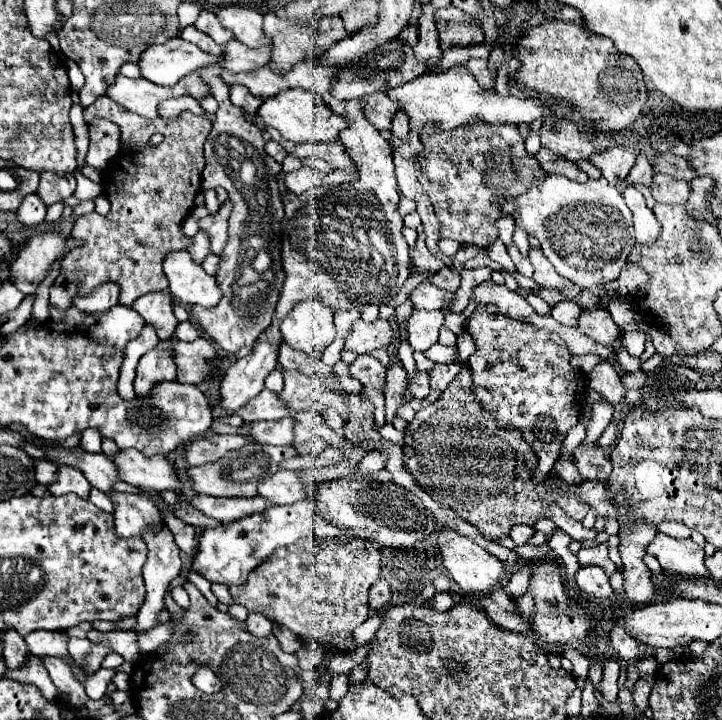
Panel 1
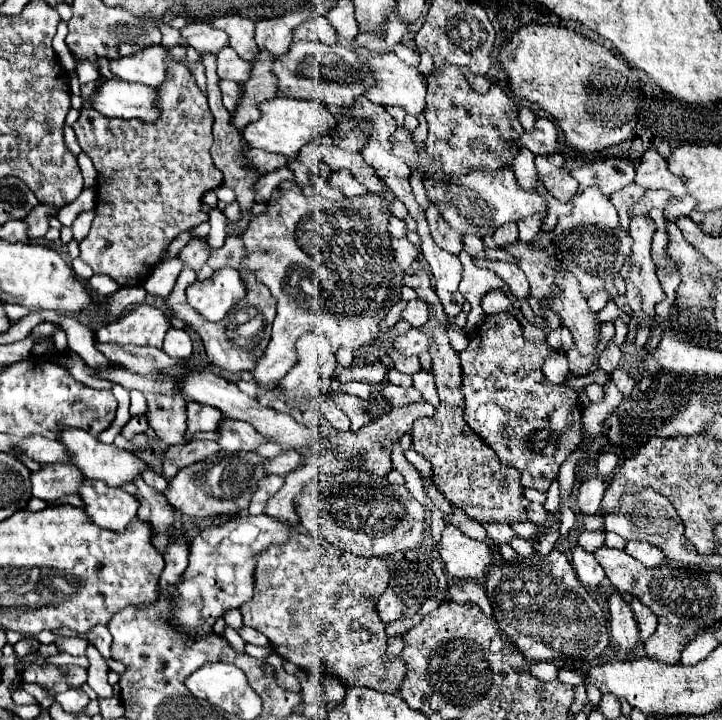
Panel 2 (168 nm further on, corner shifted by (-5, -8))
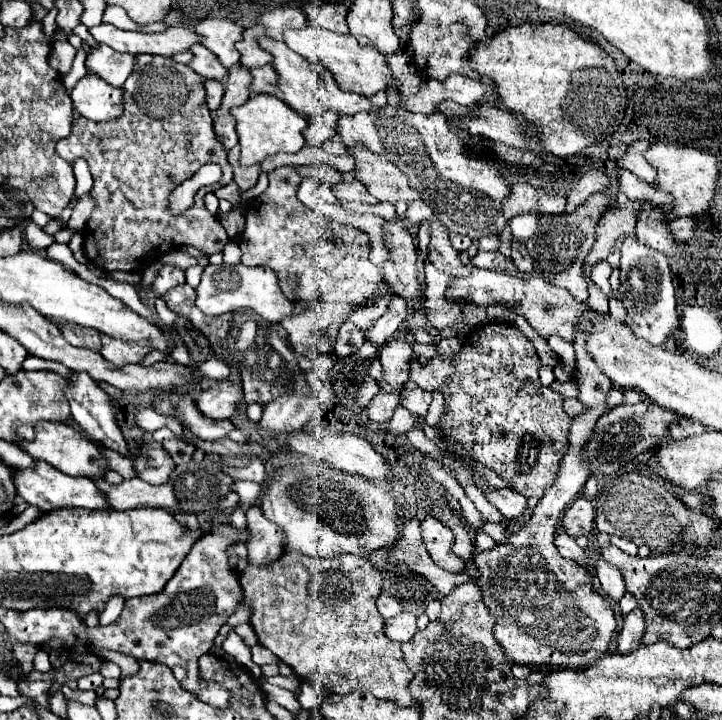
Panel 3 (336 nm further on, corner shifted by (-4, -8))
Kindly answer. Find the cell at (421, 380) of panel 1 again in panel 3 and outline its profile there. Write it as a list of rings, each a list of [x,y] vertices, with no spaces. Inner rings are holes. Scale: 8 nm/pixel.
[[[380,392],[370,400],[366,416],[370,422],[388,422],[400,404],[402,404],[400,392]]]

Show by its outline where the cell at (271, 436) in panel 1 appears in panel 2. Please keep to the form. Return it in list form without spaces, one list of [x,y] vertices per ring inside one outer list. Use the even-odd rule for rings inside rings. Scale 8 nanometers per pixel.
[[[223,420],[217,428],[219,438],[217,444],[227,452],[239,452],[239,450],[255,450],[259,444],[267,442],[265,436],[261,436],[251,424],[239,422],[239,420]]]

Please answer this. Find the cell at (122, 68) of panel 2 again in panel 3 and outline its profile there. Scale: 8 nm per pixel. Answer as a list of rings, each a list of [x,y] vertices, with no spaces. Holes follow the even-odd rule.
[[[100,44],[96,50],[88,52],[86,66],[90,66],[92,72],[96,72],[108,84],[122,86],[136,70],[136,56],[120,54],[112,48],[106,48],[106,44]]]

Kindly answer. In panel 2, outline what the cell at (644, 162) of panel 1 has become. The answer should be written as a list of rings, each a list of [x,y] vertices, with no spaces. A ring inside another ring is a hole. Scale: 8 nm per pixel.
[[[629,184],[627,188],[621,188],[611,196],[611,204],[617,208],[619,223],[622,229],[628,230],[630,225],[630,216],[627,216],[627,210],[645,194],[645,190],[637,184]]]

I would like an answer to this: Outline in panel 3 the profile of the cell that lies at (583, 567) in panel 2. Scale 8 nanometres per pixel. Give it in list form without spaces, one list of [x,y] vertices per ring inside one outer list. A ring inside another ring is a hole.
[[[560,530],[554,538],[554,544],[558,548],[558,552],[564,556],[564,558],[570,558],[570,560],[576,560],[580,564],[584,564],[584,558],[586,558],[586,552],[576,544],[576,540],[572,536],[568,536],[564,530]]]

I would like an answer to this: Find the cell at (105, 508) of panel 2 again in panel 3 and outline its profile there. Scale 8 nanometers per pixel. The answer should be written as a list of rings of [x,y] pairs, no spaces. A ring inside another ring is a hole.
[[[36,462],[34,468],[28,470],[16,470],[16,488],[18,494],[32,506],[38,506],[42,512],[58,510],[58,508],[110,508],[108,496],[98,490],[94,480],[86,480],[84,476],[68,476],[60,472],[58,468],[46,464],[46,462]]]

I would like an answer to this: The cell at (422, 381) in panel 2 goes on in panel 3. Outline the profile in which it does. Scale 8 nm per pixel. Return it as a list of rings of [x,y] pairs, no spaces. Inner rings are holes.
[[[408,380],[402,388],[402,406],[406,406],[410,412],[416,412],[418,416],[426,416],[428,414],[428,406],[430,406],[430,392],[424,392],[418,384],[414,384],[412,380]]]

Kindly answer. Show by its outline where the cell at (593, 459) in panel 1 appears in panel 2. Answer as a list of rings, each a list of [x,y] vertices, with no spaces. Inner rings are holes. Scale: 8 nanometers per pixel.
[[[601,476],[597,478],[587,478],[581,482],[579,486],[579,494],[577,494],[577,508],[583,512],[583,514],[597,514],[599,512],[599,504],[605,496],[605,480]]]

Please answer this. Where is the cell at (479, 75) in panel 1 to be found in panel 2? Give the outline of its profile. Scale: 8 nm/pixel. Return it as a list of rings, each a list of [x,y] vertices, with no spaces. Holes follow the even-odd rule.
[[[461,68],[461,72],[463,72],[463,76],[467,76],[467,82],[471,84],[471,88],[473,88],[475,92],[483,94],[483,92],[487,92],[487,90],[489,90],[491,82],[489,82],[485,76],[475,76],[475,74],[471,74],[471,72],[469,72],[469,68]]]

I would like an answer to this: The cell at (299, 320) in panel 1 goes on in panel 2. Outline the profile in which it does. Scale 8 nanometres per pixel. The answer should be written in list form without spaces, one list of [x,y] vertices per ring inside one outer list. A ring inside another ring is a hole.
[[[305,334],[297,342],[299,360],[295,368],[279,382],[283,398],[301,402],[303,398],[325,398],[337,366],[329,340]]]

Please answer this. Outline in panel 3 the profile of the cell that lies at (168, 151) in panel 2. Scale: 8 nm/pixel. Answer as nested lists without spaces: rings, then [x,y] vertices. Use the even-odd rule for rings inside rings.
[[[138,54],[138,72],[134,72],[134,76],[126,80],[124,92],[126,92],[124,116],[110,122],[94,122],[88,118],[80,118],[78,122],[72,124],[70,136],[58,142],[58,154],[70,162],[76,158],[86,158],[94,178],[92,196],[96,200],[96,208],[86,228],[82,230],[84,252],[90,264],[104,268],[106,272],[116,272],[116,270],[138,272],[140,260],[142,266],[146,266],[184,244],[200,248],[202,254],[206,256],[220,252],[226,246],[228,236],[226,230],[220,226],[218,218],[204,208],[202,198],[204,194],[216,192],[220,186],[232,182],[232,168],[226,160],[226,150],[222,148],[212,128],[212,114],[206,104],[206,90],[202,76],[198,76],[192,68],[174,62],[172,58]],[[206,162],[216,162],[222,166],[222,180],[212,186],[202,186],[194,196],[194,206],[190,206],[180,216],[174,216],[170,212],[170,200],[168,200],[172,190],[180,186],[184,180],[192,178],[192,174]]]

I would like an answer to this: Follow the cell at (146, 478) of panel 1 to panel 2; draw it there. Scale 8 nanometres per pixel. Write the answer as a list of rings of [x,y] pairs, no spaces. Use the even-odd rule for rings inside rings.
[[[67,428],[67,432],[63,432],[63,436],[59,436],[59,442],[63,444],[63,448],[67,448],[67,452],[71,452],[75,456],[73,466],[83,476],[103,480],[109,486],[121,486],[125,482],[133,482],[133,478],[141,476],[141,470],[145,468],[145,462],[141,462],[133,452],[121,450],[115,444],[103,444],[95,436],[83,432],[83,430],[77,430],[77,428]]]

